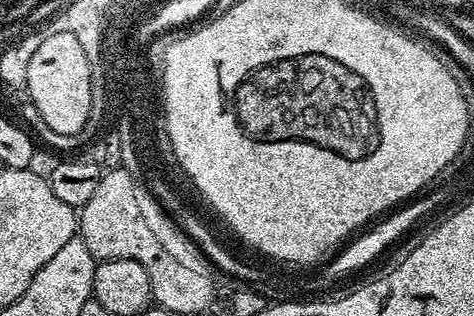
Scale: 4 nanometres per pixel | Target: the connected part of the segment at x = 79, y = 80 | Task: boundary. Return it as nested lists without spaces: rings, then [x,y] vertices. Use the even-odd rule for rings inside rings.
[[[72,33],[47,34],[46,39],[40,41],[40,49],[32,53],[32,61],[28,61],[28,81],[24,91],[53,133],[81,136],[92,107],[89,75],[90,67],[83,45],[76,41],[76,37],[72,37]]]

